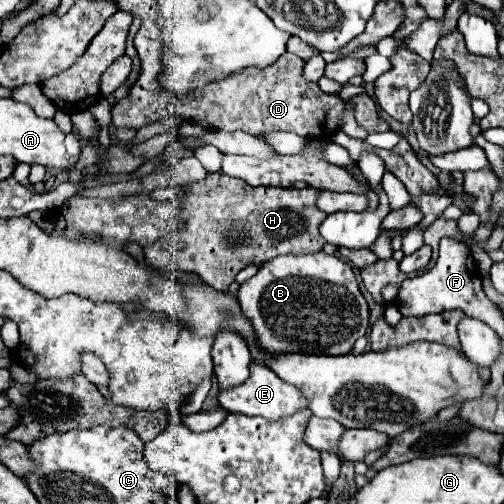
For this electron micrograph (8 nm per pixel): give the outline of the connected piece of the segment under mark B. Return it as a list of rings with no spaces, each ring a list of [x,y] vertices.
[[[323,251],[309,255],[281,255],[263,263],[255,277],[245,281],[237,293],[243,315],[253,323],[257,345],[271,355],[313,353],[313,355],[347,355],[353,343],[369,328],[370,309],[359,291],[355,273],[349,263]]]

